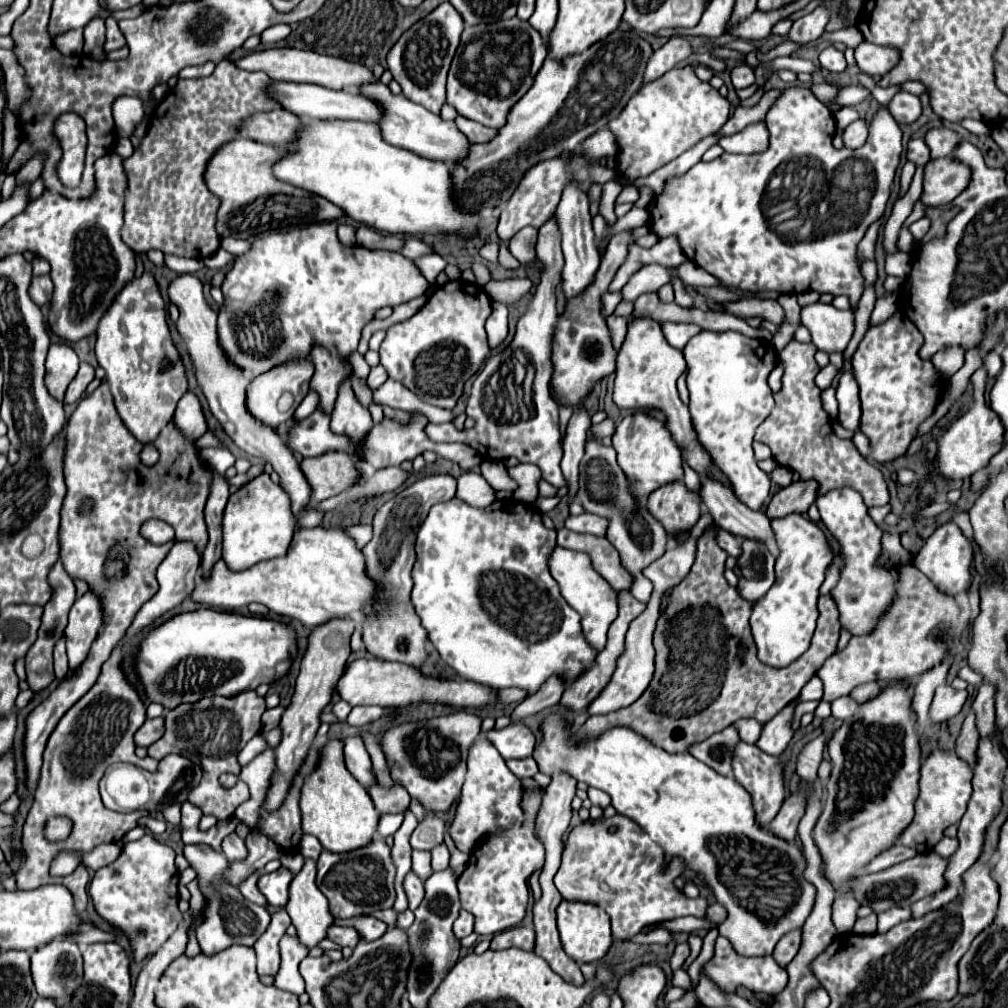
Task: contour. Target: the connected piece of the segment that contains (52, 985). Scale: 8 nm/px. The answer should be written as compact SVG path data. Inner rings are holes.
M54 940L32 952L32 978L36 992L64 1004L82 982L82 954L76 942Z

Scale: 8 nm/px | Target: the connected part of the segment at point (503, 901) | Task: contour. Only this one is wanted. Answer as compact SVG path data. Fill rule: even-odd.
M524 788L520 800L524 820L520 828L504 830L502 834L500 832L490 834L486 840L482 840L470 854L466 870L458 878L460 904L464 910L476 916L474 930L480 936L492 936L502 930L514 928L526 914L526 902L528 902L526 880L530 878L532 872L544 866L546 858L546 850L536 836L536 818L542 806L542 798L544 798L542 788Z

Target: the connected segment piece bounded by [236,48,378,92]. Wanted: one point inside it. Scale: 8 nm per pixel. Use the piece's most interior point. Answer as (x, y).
(283, 64)

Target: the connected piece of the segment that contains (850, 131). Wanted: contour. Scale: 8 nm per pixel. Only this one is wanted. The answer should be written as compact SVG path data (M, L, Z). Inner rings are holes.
M860 118L860 120L852 122L850 126L846 126L842 138L844 138L844 146L846 148L852 148L854 150L854 148L864 146L864 142L868 138L868 124L866 124L866 120Z

